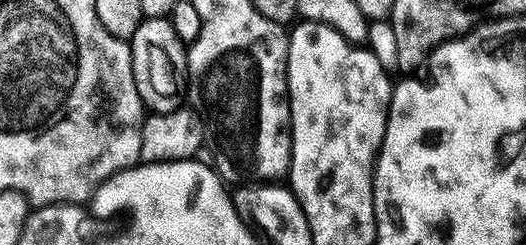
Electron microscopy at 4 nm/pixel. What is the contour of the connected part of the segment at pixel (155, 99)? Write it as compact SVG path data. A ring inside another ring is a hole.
M167 16L150 17L141 21L138 31L130 38L132 46L132 66L134 67L134 83L138 87L138 95L145 106L153 113L169 113L185 104L184 92L190 89L188 80L188 50L185 41L174 31L171 20Z

